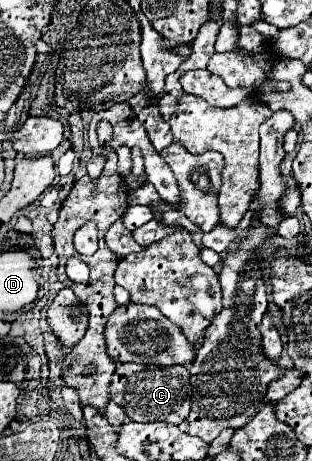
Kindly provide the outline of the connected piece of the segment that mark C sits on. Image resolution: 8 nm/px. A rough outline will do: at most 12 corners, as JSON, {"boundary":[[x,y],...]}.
{"boundary":[[120,363],[112,401],[138,423],[180,425],[186,367]]}

